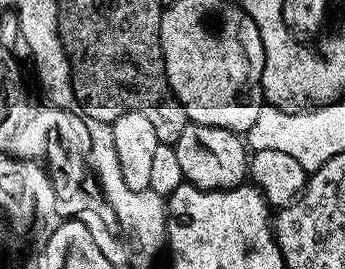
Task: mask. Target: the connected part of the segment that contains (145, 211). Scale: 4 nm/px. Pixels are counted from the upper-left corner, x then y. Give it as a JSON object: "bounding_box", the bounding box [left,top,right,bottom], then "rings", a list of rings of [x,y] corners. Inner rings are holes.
{"bounding_box":[87,117,167,245],"rings":[[[87,117],[89,135],[91,136],[91,152],[89,156],[89,169],[99,180],[103,188],[103,197],[107,200],[109,208],[115,212],[114,220],[120,226],[125,224],[125,219],[131,223],[133,229],[139,229],[138,237],[143,237],[141,245],[165,245],[167,240],[167,202],[160,193],[151,189],[145,191],[129,191],[125,187],[125,179],[121,176],[121,165],[117,163],[117,147],[113,147],[113,131],[110,124],[99,117]]]}

